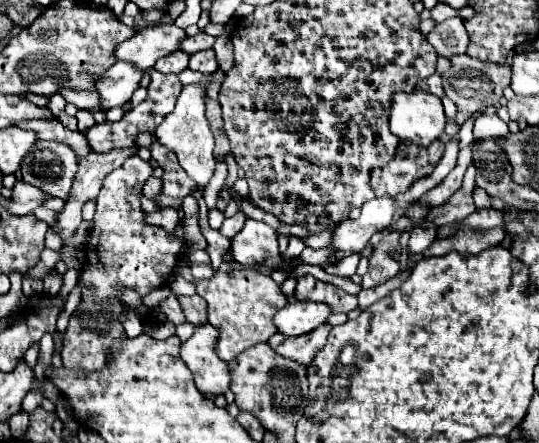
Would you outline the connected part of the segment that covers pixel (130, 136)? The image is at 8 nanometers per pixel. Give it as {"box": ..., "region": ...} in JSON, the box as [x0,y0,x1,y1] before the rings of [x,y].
{"box":[84,71,182,153],"region":[[[154,71],[150,77],[152,77],[152,81],[148,85],[148,97],[146,97],[146,101],[142,101],[134,109],[126,111],[124,117],[120,121],[116,121],[116,123],[104,121],[104,123],[96,123],[96,125],[92,125],[90,129],[84,131],[90,147],[94,147],[96,153],[110,153],[112,149],[136,147],[138,133],[142,133],[142,131],[144,133],[154,133],[154,127],[158,127],[158,123],[162,123],[162,119],[170,111],[174,111],[174,105],[176,105],[176,99],[178,99],[178,91],[182,91],[182,83],[180,83],[178,75],[174,75],[174,73],[164,75],[164,73]]]}

